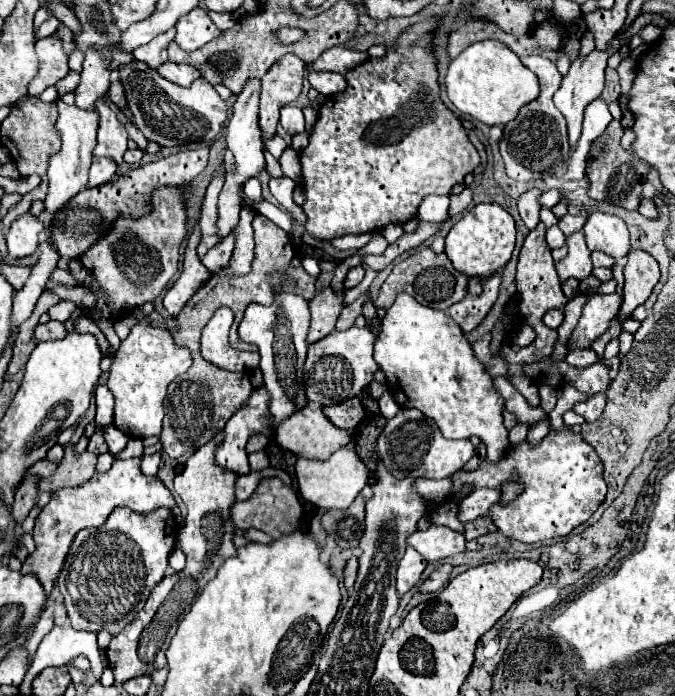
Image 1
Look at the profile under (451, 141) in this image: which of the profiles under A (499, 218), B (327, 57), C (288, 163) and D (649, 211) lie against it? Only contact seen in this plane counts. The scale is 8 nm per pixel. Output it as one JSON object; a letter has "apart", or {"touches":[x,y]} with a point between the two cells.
{"A":"apart","B":{"touches":[357,65]},"C":{"touches":[300,168]},"D":"apart"}

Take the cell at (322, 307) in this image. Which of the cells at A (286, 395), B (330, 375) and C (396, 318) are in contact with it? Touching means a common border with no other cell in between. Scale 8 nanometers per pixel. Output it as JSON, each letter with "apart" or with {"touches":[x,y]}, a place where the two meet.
{"A":{"touches":[308,324]},"B":{"touches":[321,337]},"C":"apart"}

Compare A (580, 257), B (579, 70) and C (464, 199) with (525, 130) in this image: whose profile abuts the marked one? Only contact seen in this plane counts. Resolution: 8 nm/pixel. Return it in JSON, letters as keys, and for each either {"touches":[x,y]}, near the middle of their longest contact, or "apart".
{"A":"apart","B":{"touches":[562,115]},"C":"apart"}

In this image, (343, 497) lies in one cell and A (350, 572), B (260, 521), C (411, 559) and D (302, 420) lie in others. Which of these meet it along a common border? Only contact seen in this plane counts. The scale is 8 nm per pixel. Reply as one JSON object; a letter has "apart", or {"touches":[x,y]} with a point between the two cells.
{"A":"apart","B":{"touches":[300,494]},"C":"apart","D":{"touches":[327,457]}}

